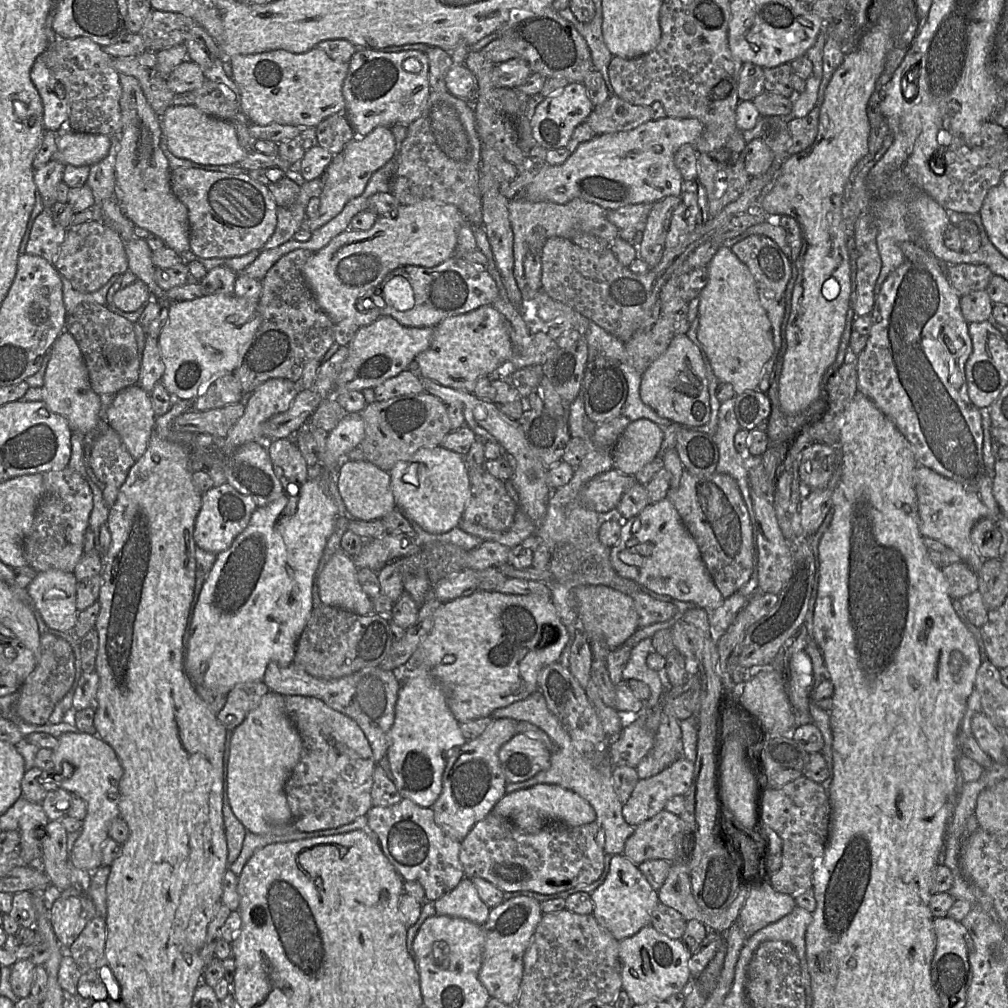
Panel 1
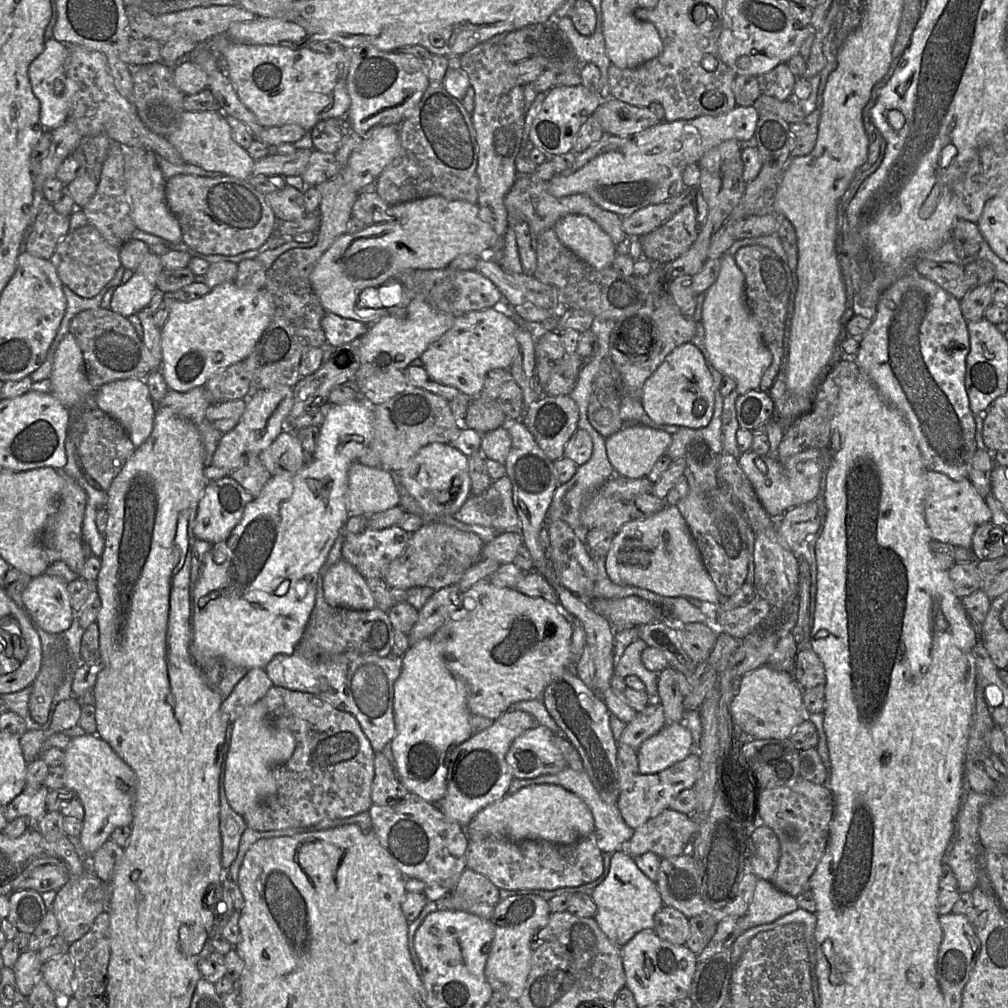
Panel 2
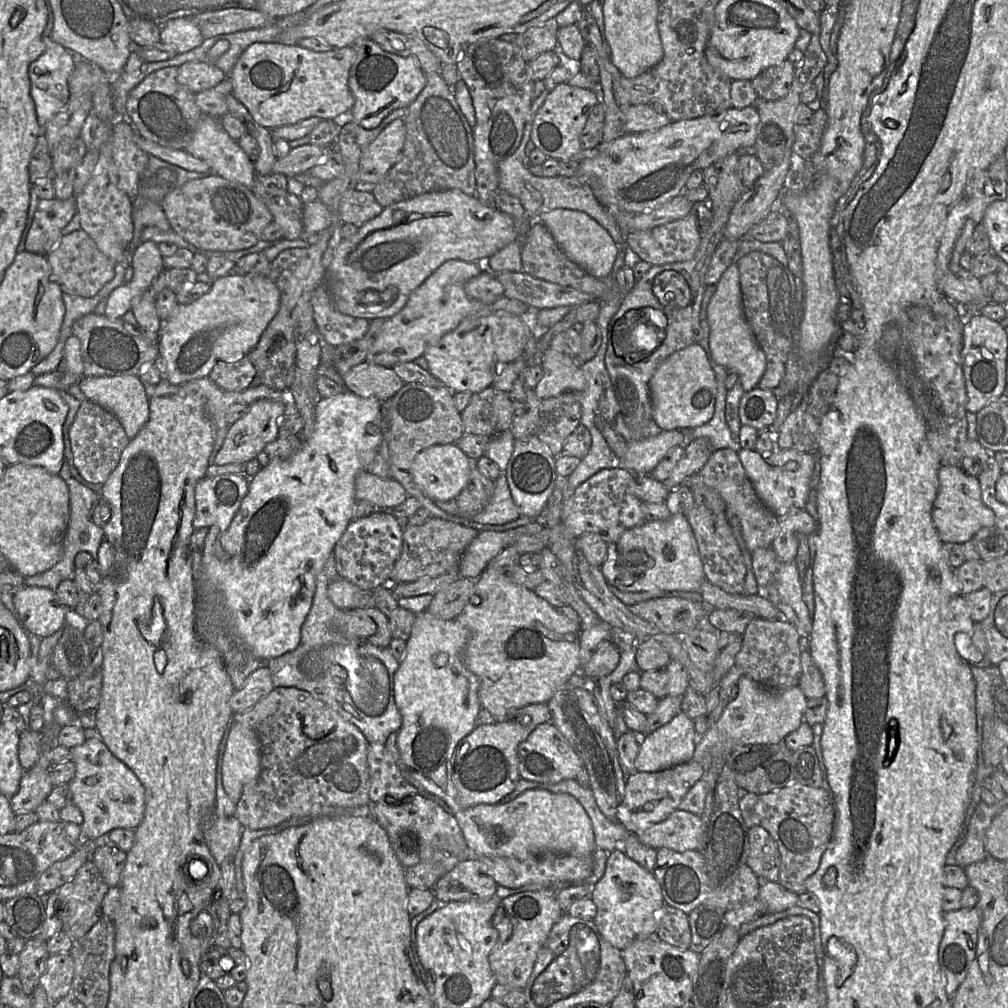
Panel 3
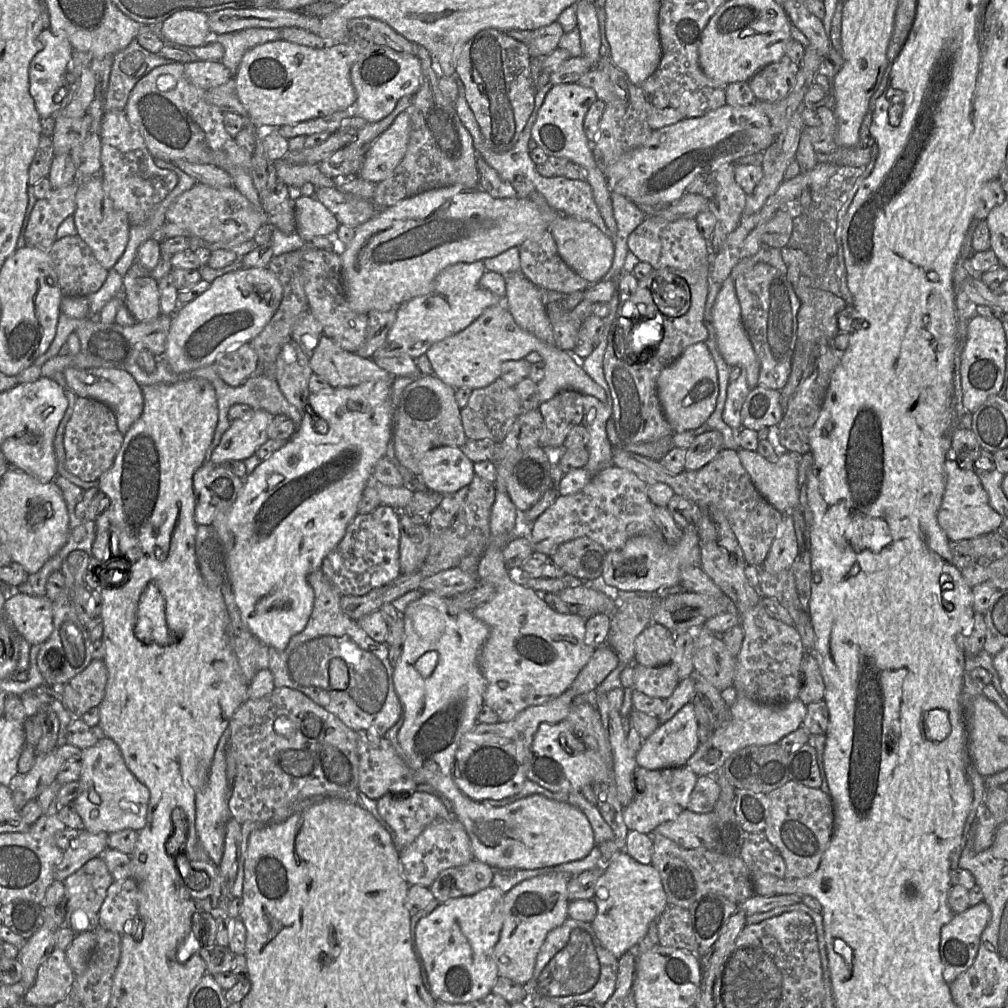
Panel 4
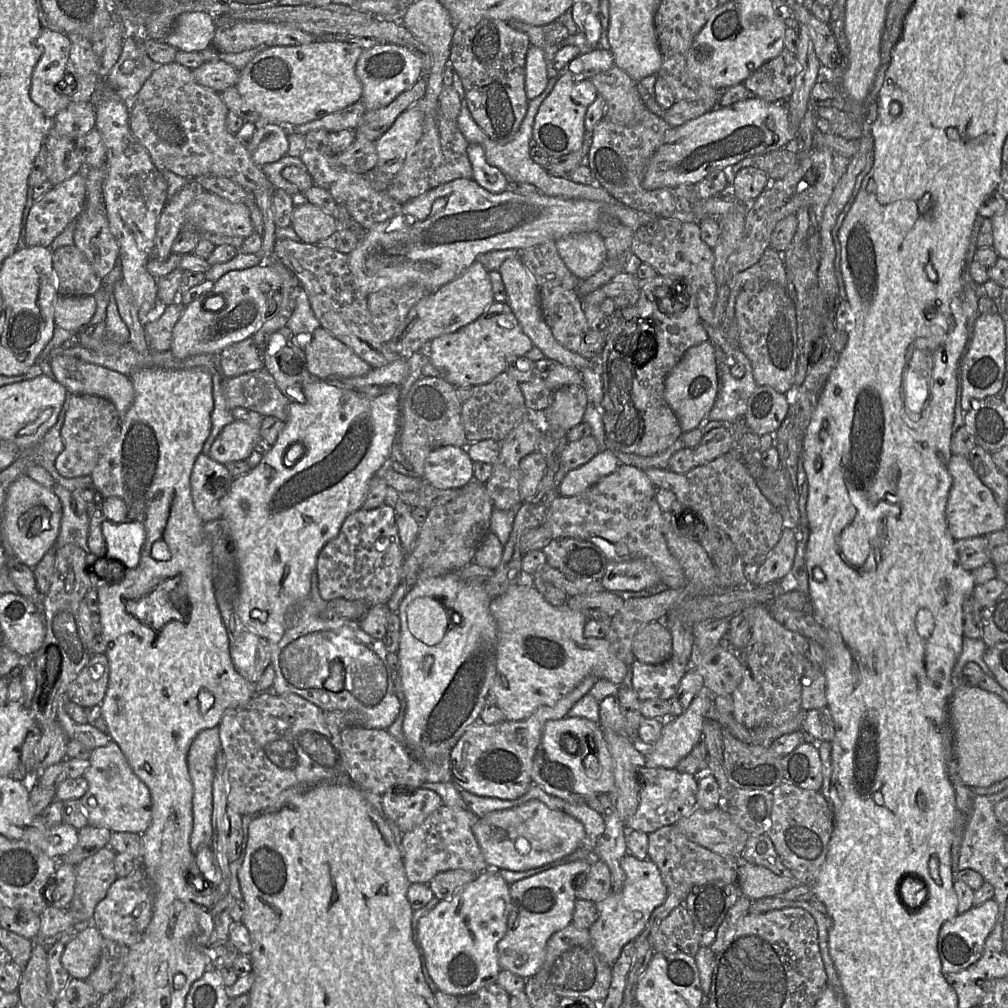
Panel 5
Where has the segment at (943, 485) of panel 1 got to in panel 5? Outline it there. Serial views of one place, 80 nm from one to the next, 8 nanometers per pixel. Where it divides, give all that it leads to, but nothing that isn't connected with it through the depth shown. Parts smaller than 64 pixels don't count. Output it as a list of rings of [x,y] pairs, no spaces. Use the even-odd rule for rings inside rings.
[[[951,455],[948,463],[951,488],[946,505],[946,521],[955,540],[985,536],[1006,528],[1007,509],[1001,507],[992,491],[982,483],[967,456]]]

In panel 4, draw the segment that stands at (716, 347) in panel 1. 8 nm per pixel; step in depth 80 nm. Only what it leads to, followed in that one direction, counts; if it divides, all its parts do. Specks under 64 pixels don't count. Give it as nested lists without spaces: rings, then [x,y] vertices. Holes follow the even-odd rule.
[[[731,276],[722,282],[721,289],[712,308],[712,324],[716,331],[718,350],[723,359],[730,367],[743,367],[746,370],[748,386],[750,391],[753,390],[758,386],[760,363],[743,325],[735,279]]]

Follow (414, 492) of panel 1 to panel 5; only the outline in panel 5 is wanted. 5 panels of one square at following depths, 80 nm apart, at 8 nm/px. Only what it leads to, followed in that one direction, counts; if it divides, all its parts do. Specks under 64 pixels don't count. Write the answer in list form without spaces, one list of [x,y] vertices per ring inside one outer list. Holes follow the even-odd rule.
[[[443,446],[426,458],[422,479],[438,489],[461,489],[474,479],[473,469],[464,448]]]

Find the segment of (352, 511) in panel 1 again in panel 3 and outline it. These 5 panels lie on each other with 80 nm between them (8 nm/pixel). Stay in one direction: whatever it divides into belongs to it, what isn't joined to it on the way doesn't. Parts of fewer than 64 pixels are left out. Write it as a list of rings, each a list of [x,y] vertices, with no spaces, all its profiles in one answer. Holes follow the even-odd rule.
[[[363,470],[355,478],[355,497],[357,501],[370,502],[376,510],[391,510],[402,504],[409,495],[393,478],[380,478]]]

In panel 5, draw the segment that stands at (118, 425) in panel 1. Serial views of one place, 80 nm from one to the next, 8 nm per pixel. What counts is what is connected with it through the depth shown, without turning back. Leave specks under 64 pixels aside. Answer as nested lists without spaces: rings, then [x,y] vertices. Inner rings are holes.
[[[68,355],[55,356],[49,364],[56,380],[65,386],[67,391],[72,394],[97,395],[110,400],[115,405],[121,421],[133,404],[135,396],[133,384],[124,374]]]

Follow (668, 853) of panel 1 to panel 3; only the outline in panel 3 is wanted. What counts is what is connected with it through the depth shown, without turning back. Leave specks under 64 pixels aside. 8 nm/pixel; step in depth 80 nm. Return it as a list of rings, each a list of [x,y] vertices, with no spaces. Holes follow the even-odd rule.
[[[675,810],[662,822],[638,834],[640,842],[656,850],[667,848],[675,852],[699,850],[705,826],[701,816]]]

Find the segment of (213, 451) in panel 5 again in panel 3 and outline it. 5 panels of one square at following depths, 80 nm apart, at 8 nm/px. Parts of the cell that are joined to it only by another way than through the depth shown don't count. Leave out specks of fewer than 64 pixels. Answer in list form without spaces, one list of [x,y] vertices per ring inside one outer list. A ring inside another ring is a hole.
[[[260,399],[253,402],[248,412],[229,426],[223,444],[214,459],[215,465],[241,463],[255,459],[263,448],[278,438],[278,418],[286,412],[287,405],[283,401]]]

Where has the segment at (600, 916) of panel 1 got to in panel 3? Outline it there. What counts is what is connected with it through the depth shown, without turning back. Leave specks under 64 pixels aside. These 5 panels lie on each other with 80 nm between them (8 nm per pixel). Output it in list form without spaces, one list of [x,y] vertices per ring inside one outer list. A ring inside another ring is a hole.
[[[618,849],[608,853],[605,872],[593,886],[590,898],[597,907],[597,913],[593,919],[595,926],[602,937],[620,951],[635,940],[655,937],[659,915],[666,906],[661,887],[653,872],[644,869]]]

